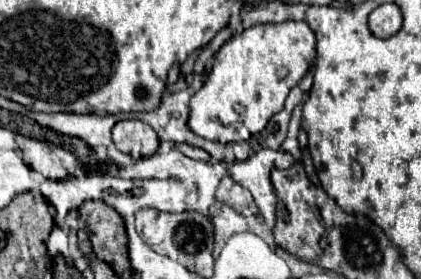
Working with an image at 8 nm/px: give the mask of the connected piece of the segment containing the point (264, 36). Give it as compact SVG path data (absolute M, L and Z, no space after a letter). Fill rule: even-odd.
M282 21L282 23L266 23L244 29L240 35L230 37L214 57L212 71L202 85L202 89L190 101L190 119L188 127L206 139L214 139L220 143L228 141L246 141L254 133L260 133L270 117L284 107L284 99L288 91L308 73L310 63L314 61L316 37L312 29L304 21ZM280 67L288 67L288 77L282 81L276 79L276 71ZM240 103L244 113L236 113L234 107ZM214 119L230 119L228 125L220 121L224 131L220 135L212 135Z

